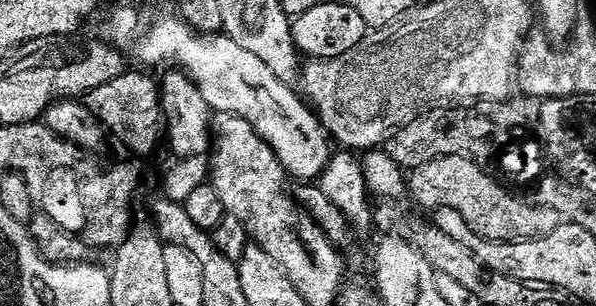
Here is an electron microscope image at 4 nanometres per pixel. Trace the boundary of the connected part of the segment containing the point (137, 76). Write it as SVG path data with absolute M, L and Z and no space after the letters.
M127 70L119 78L113 78L104 86L87 92L83 98L86 108L102 123L106 131L113 135L133 154L145 156L151 153L163 134L158 126L162 123L163 113L160 102L160 87L154 80L139 72Z

